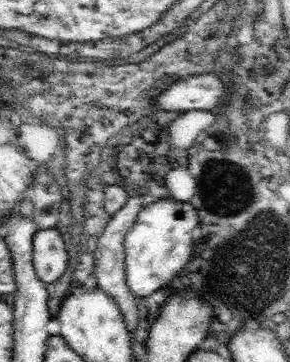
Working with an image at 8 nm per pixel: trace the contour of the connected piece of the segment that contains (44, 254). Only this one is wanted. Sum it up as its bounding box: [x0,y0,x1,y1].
[32,228,70,283]

